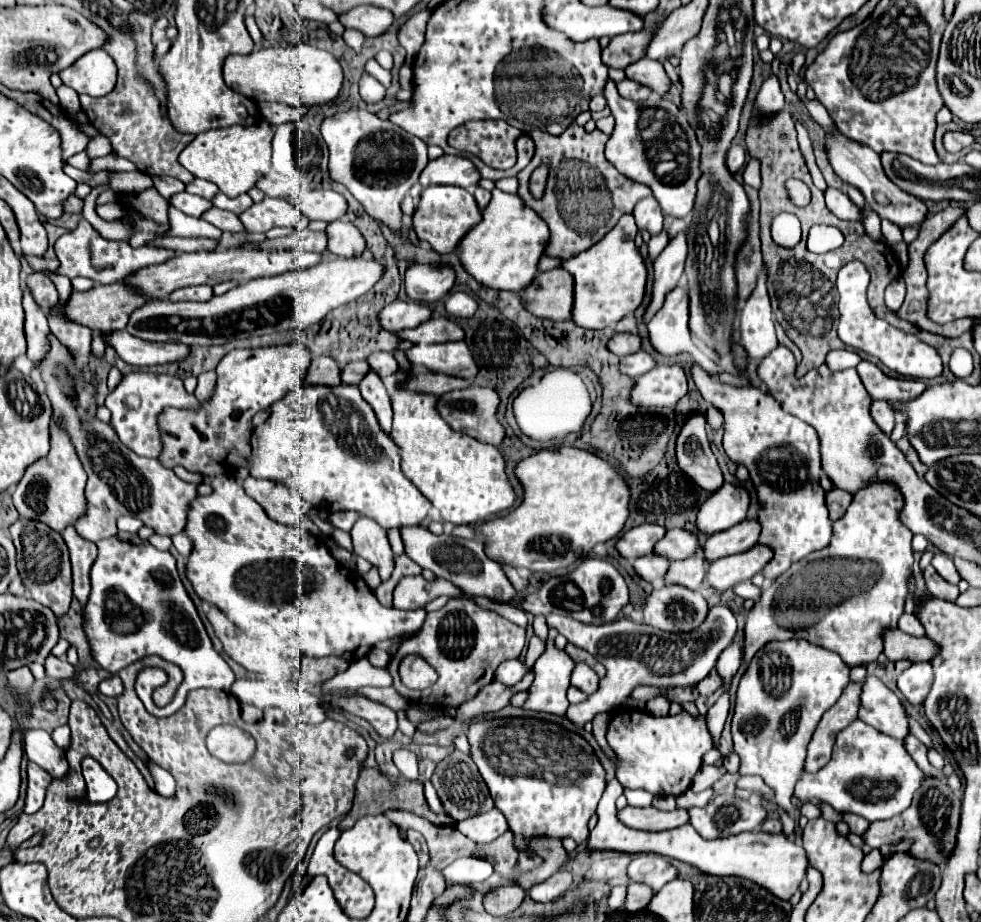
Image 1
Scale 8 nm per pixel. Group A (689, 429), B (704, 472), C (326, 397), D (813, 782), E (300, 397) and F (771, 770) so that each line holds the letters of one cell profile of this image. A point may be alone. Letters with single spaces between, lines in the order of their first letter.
A B
C E
D
F

